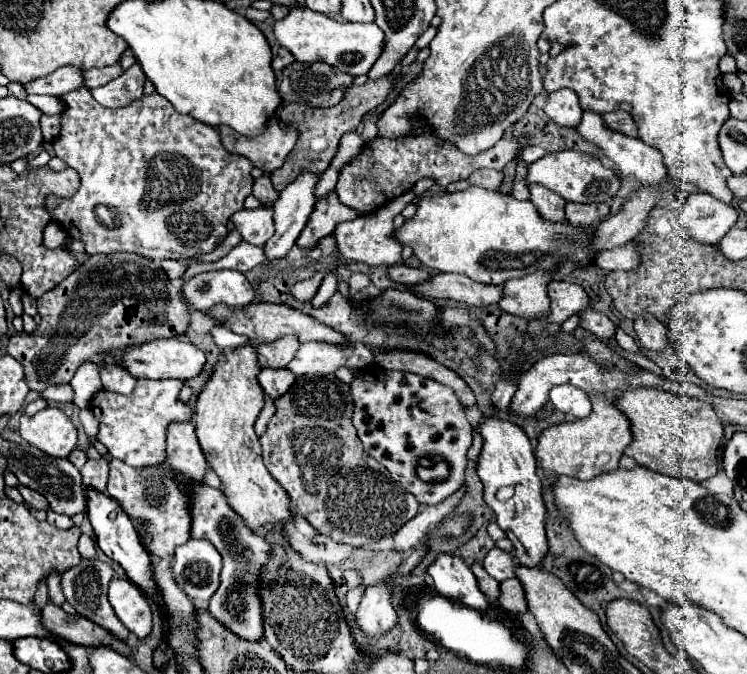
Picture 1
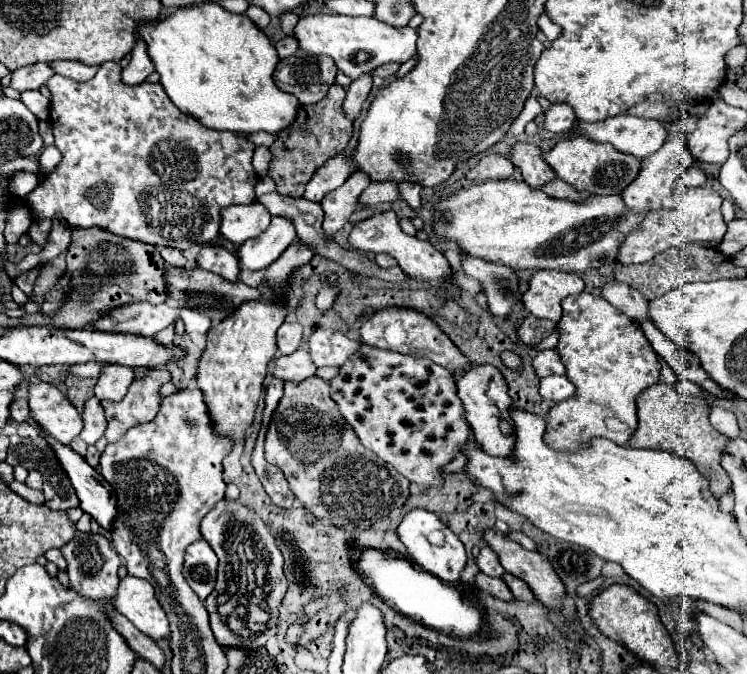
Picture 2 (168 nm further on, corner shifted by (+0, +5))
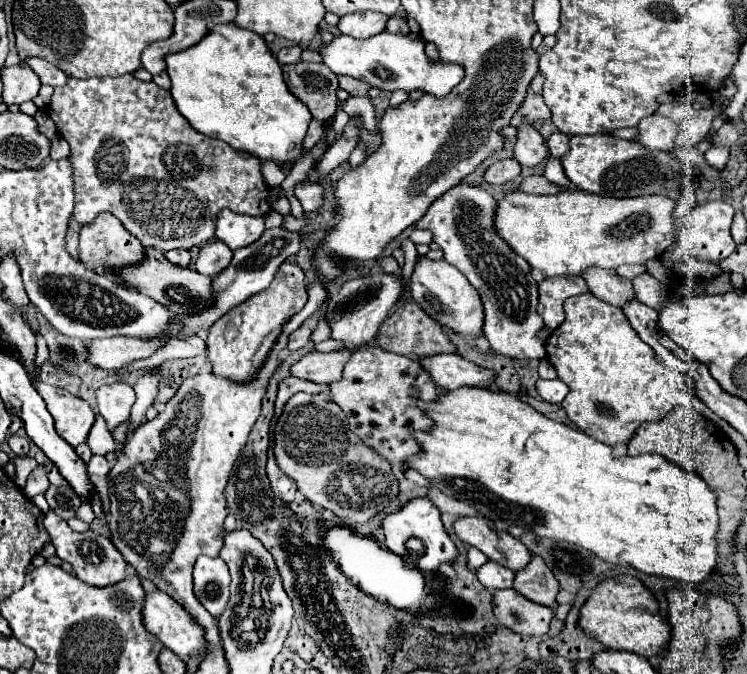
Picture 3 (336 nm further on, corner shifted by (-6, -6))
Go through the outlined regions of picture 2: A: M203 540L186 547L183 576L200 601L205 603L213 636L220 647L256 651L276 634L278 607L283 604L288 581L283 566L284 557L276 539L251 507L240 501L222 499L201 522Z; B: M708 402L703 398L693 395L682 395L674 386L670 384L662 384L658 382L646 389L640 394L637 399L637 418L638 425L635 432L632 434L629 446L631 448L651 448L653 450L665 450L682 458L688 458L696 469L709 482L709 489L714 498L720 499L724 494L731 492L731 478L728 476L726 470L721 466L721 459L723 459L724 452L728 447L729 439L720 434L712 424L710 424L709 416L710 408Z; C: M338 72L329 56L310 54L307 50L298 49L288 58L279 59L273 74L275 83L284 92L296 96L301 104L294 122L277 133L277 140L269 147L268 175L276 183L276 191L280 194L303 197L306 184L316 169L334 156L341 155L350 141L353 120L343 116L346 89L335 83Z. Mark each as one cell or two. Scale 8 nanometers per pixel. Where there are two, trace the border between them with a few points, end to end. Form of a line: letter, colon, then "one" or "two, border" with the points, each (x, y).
A: two, border (203, 540), (210, 546), (218, 559), (214, 587), (205, 598), (205, 601)
B: one
C: two, border (335, 83), (317, 103), (301, 105)

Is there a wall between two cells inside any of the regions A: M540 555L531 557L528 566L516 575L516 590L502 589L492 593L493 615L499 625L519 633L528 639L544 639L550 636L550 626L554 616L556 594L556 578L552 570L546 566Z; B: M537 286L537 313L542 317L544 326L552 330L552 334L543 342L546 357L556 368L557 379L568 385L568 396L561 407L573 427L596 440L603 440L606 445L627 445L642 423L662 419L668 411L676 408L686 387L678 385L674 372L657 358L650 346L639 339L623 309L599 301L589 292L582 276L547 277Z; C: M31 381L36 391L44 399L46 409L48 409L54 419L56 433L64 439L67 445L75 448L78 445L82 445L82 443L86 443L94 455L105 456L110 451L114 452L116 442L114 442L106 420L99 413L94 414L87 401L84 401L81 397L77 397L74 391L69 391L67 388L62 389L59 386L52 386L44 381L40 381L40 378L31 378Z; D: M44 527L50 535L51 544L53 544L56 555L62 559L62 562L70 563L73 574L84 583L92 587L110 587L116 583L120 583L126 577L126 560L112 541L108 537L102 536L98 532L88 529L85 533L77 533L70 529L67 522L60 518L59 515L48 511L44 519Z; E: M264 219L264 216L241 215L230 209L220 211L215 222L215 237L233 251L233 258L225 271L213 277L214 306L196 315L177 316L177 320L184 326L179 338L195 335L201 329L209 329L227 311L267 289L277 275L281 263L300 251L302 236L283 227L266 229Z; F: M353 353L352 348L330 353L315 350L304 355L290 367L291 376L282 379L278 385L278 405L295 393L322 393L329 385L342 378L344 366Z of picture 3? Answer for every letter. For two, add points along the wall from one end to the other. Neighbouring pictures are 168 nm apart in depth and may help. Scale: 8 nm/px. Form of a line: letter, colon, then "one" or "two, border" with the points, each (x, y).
A: two, border (514, 590), (517, 590), (533, 602), (553, 608)
B: two, border (588, 292), (570, 296), (562, 304), (563, 320), (552, 330)
C: two, border (95, 414), (90, 428), (85, 442)
D: one
E: two, border (266, 229), (256, 241), (246, 246), (241, 246), (233, 252)
F: two, border (291, 376), (310, 380), (328, 385)

